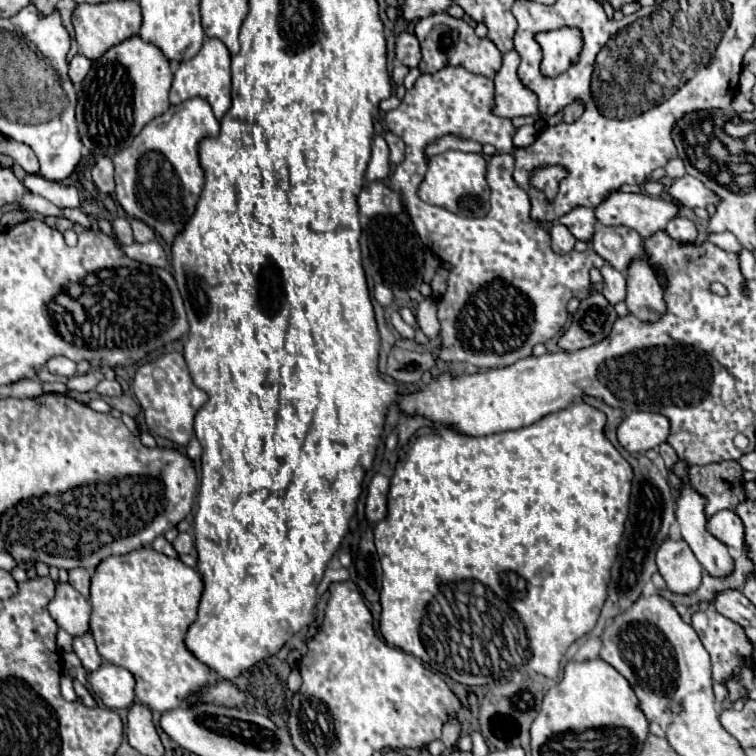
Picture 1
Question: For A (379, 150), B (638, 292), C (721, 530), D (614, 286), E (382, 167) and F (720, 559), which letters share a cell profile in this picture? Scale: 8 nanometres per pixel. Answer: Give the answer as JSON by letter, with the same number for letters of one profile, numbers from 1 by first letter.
{"A":1,"B":2,"C":3,"D":4,"E":1,"F":5}

